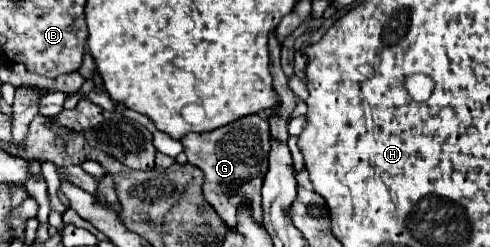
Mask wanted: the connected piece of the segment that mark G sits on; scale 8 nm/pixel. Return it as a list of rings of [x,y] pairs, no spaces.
[[[250,114],[244,116],[232,124],[226,124],[218,130],[212,132],[204,132],[204,134],[190,134],[186,138],[182,138],[184,144],[184,154],[188,156],[188,164],[198,166],[204,172],[204,184],[202,184],[202,196],[206,198],[206,202],[216,210],[216,214],[220,216],[220,220],[226,224],[226,228],[234,230],[236,228],[236,212],[242,206],[250,206],[252,218],[256,224],[264,224],[264,214],[262,214],[262,196],[260,196],[260,188],[266,176],[266,168],[268,168],[268,150],[270,150],[270,128],[268,128],[268,120],[264,116],[258,114]]]

